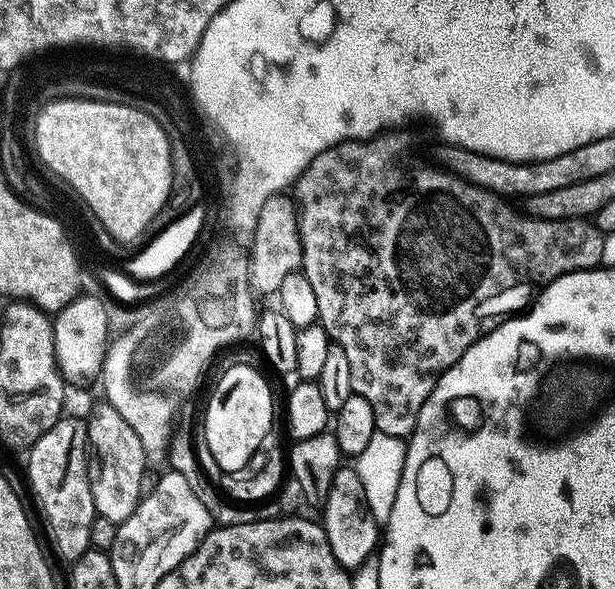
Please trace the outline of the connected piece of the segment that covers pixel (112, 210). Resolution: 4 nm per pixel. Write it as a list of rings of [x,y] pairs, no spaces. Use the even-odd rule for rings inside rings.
[[[59,99],[46,102],[44,106],[38,110],[35,116],[33,127],[33,139],[35,142],[36,151],[39,157],[46,165],[59,177],[63,177],[63,181],[67,185],[71,185],[75,189],[75,193],[83,197],[87,205],[91,207],[91,212],[95,213],[95,217],[102,223],[103,228],[111,235],[118,243],[129,245],[133,243],[149,226],[153,223],[153,218],[157,214],[166,210],[166,203],[169,199],[170,186],[170,156],[169,156],[169,139],[162,134],[161,128],[157,126],[154,117],[146,116],[143,112],[131,109],[129,105],[105,104],[99,102],[87,102],[84,99]]]

